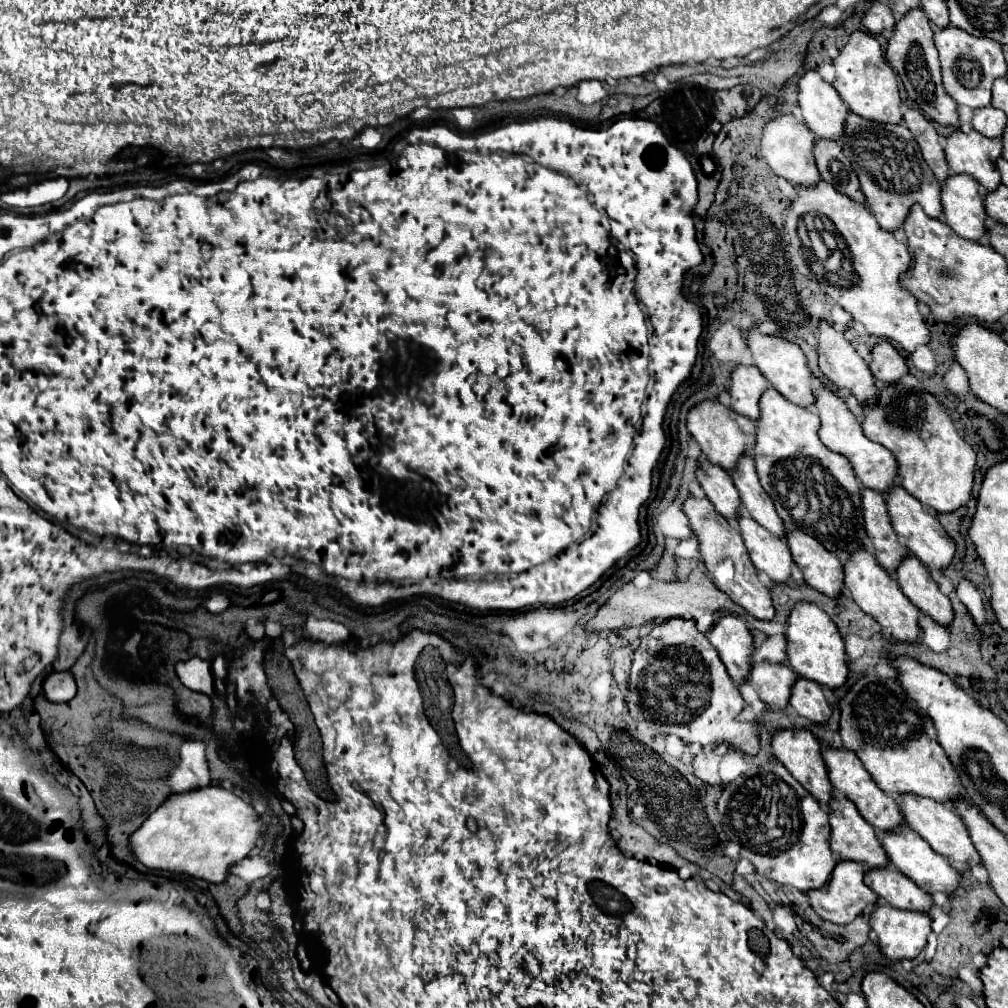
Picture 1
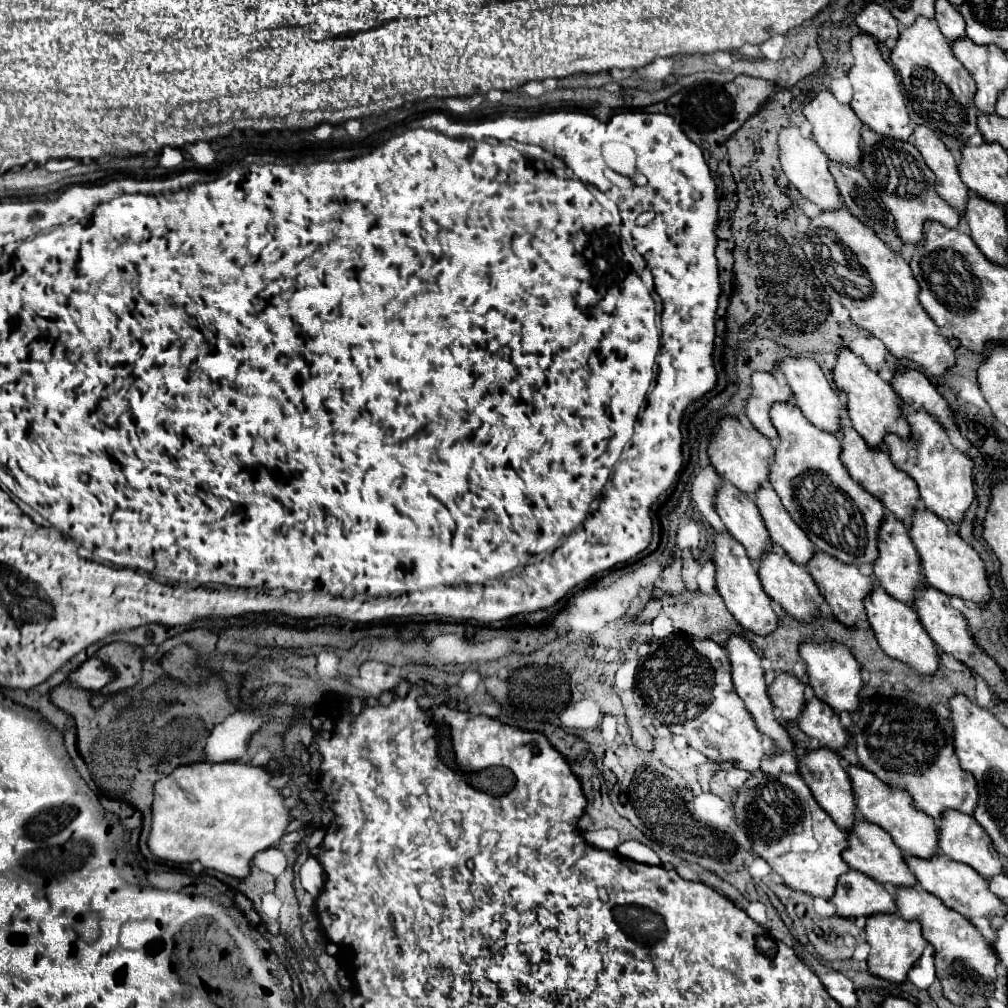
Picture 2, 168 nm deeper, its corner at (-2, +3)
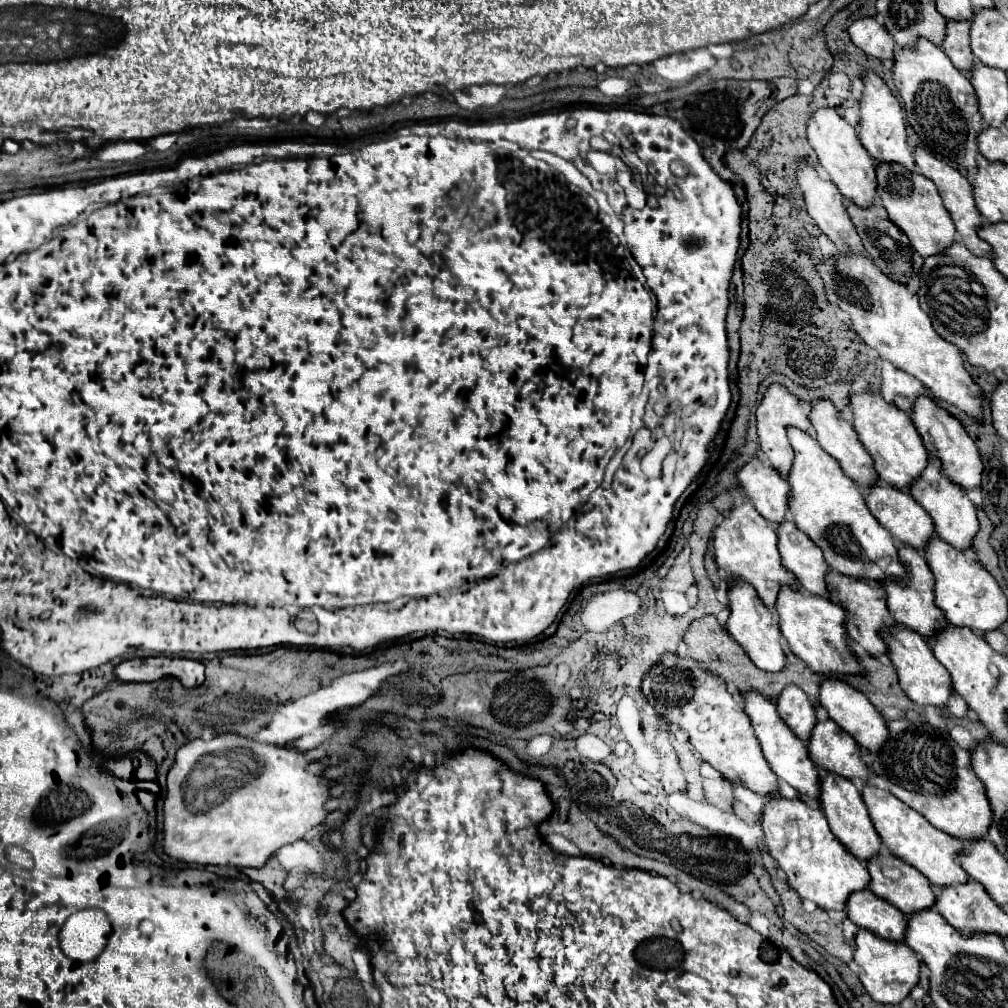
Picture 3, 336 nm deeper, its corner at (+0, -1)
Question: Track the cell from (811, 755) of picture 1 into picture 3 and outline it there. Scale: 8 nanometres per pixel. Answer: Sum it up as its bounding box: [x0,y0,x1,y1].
[820,772,882,862]

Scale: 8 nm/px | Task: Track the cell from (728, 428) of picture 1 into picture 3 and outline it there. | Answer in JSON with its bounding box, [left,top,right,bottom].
[738,458,790,524]

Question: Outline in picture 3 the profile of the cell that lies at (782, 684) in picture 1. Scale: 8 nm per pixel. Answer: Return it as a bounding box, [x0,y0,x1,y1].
[776,686,816,740]

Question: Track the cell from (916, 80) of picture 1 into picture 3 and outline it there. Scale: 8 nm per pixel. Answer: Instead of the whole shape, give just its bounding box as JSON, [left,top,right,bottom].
[894,40,984,170]

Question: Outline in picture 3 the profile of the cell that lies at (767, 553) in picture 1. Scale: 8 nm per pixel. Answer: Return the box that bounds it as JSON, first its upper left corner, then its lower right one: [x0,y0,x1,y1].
[776,586,864,676]

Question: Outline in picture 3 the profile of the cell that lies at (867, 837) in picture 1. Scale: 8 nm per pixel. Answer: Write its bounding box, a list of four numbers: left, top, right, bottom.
[866,856,936,914]

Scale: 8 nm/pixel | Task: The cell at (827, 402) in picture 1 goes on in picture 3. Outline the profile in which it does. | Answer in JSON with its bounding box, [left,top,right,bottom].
[866,484,934,552]

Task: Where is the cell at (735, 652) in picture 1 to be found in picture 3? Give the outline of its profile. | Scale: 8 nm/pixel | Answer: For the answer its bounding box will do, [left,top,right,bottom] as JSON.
[744,692,820,802]

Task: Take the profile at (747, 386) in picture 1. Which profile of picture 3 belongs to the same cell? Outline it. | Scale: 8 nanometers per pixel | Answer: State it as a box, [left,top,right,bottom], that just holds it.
[756,384,812,476]

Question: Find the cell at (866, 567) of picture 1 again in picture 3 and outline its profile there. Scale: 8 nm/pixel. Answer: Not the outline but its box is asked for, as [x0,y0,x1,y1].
[882,624,952,708]

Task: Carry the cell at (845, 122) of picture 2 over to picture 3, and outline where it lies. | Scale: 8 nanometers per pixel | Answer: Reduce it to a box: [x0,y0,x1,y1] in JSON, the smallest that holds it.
[808,108,876,208]

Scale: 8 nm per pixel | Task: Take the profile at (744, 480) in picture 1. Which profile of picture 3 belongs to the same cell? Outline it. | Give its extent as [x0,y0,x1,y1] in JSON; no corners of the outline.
[776,522,828,596]

